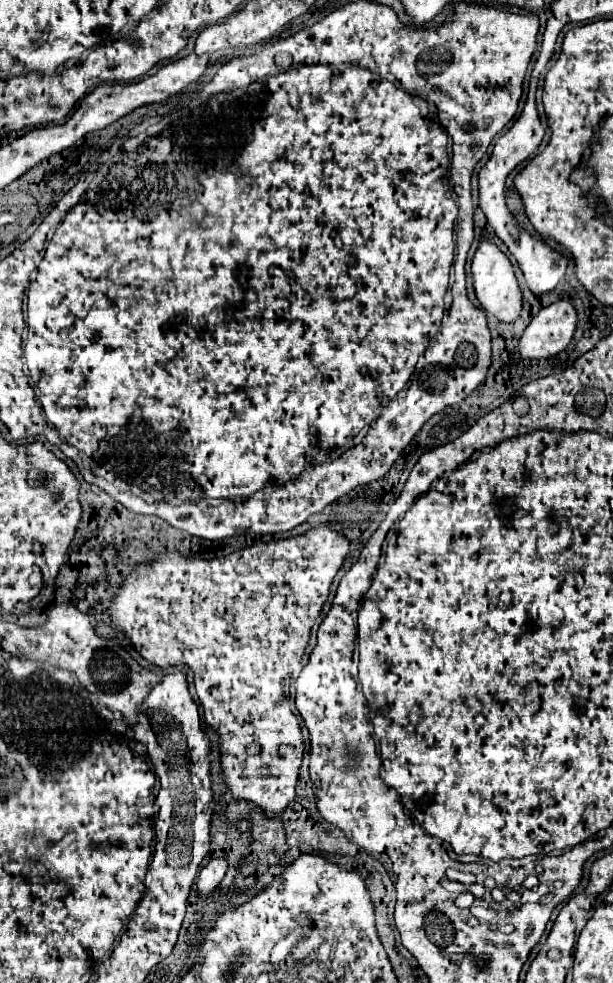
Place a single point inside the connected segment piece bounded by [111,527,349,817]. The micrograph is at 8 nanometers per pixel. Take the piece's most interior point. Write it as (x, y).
(175, 611)

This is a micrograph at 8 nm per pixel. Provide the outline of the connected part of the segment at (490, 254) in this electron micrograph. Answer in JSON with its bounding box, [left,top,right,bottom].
[471,241,523,323]

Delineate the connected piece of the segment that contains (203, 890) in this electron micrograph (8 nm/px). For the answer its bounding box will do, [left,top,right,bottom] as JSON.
[197,857,227,895]

